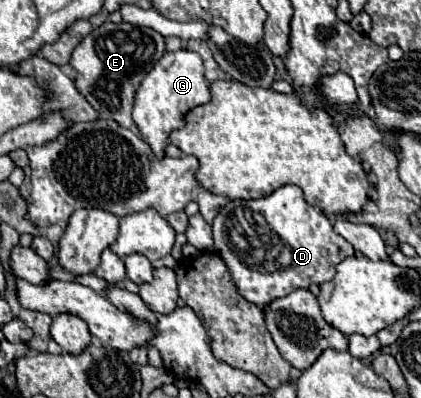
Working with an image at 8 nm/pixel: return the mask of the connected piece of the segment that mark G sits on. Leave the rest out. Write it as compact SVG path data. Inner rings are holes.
M181 47L179 51L165 51L165 55L155 63L153 71L149 71L149 75L141 81L135 93L133 119L151 149L157 155L163 155L169 143L169 133L183 127L183 113L195 105L207 103L209 99L211 91L205 79L205 67L201 57L195 51L185 51L185 47Z

